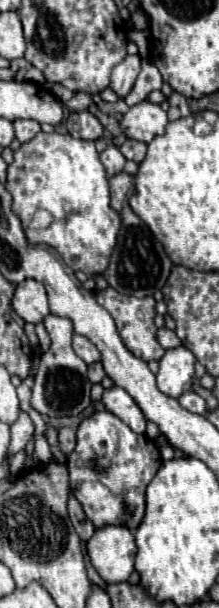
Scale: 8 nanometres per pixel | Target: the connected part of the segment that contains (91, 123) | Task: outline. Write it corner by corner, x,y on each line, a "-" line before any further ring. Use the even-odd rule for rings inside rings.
88,110
82,112
70,112
68,114
68,132
76,134
76,122
78,122
78,136
84,140
96,140
102,136
102,124
98,122
98,118
94,114
90,114

